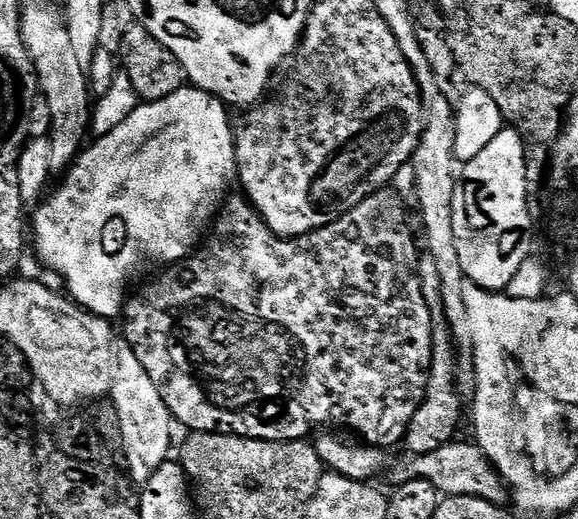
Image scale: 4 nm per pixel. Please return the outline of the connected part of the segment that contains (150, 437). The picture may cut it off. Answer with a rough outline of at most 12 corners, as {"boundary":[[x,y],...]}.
{"boundary":[[125,343],[109,394],[129,478],[169,460],[174,418]]}

